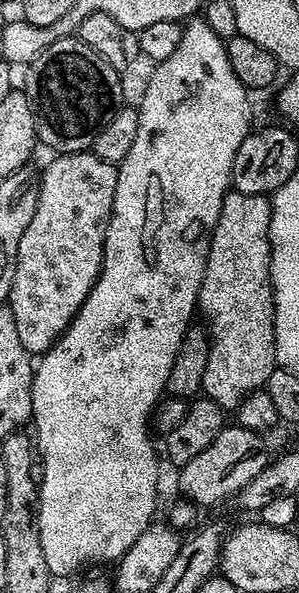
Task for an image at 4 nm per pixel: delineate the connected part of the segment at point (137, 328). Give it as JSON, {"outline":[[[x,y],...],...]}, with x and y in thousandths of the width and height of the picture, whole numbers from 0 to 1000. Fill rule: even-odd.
{"outline":[[[652,27],[612,42],[609,67],[589,88],[575,88],[575,94],[562,94],[562,101],[525,106],[512,113],[515,120],[502,125],[502,133],[488,138],[488,153],[475,159],[475,179],[458,180],[468,196],[468,216],[455,216],[455,236],[441,241],[441,251],[428,256],[428,263],[415,263],[408,273],[391,275],[395,282],[395,309],[388,310],[388,331],[381,332],[381,361],[368,368],[368,381],[355,386],[355,403],[348,405],[348,432],[341,433],[341,455],[328,460],[321,479],[308,486],[308,492],[294,492],[294,499],[281,506],[281,513],[268,519],[268,526],[254,526],[254,533],[234,541],[234,550],[214,562],[194,568],[187,580],[174,589],[157,590],[151,597],[124,605],[120,622],[114,626],[114,646],[107,648],[107,707],[110,730],[120,734],[120,759],[134,767],[134,818],[127,821],[127,889],[134,890],[134,924],[147,924],[147,944],[161,951],[171,970],[234,968],[244,961],[261,961],[271,954],[301,954],[311,948],[368,948],[391,949],[395,943],[415,938],[415,931],[428,931],[428,924],[441,924],[441,917],[455,917],[455,911],[468,911],[468,904],[518,879],[515,858],[528,853],[528,766],[535,772],[535,759],[515,754],[515,745],[502,740],[508,734],[505,712],[518,698],[518,691],[542,678],[548,666],[559,663],[555,649],[562,648],[562,634],[575,627],[575,614],[589,614],[589,594],[602,594],[602,580],[615,573],[622,558],[635,555],[656,536],[656,518],[662,513],[662,494],[676,484],[682,472],[682,459],[689,457],[689,440],[696,438],[696,418],[709,405],[709,391],[722,384],[722,371],[736,371],[736,358],[742,356],[742,341],[756,334],[763,322],[776,314],[769,292],[776,290],[776,277],[789,270],[789,256],[803,250],[803,243],[816,243],[816,236],[836,226],[843,207],[836,207],[836,165],[823,145],[803,142],[803,135],[789,128],[789,121],[776,121],[776,108],[763,108],[763,88],[756,86],[753,69],[722,61],[722,54],[709,54],[709,47],[689,39],[686,29]]]}

